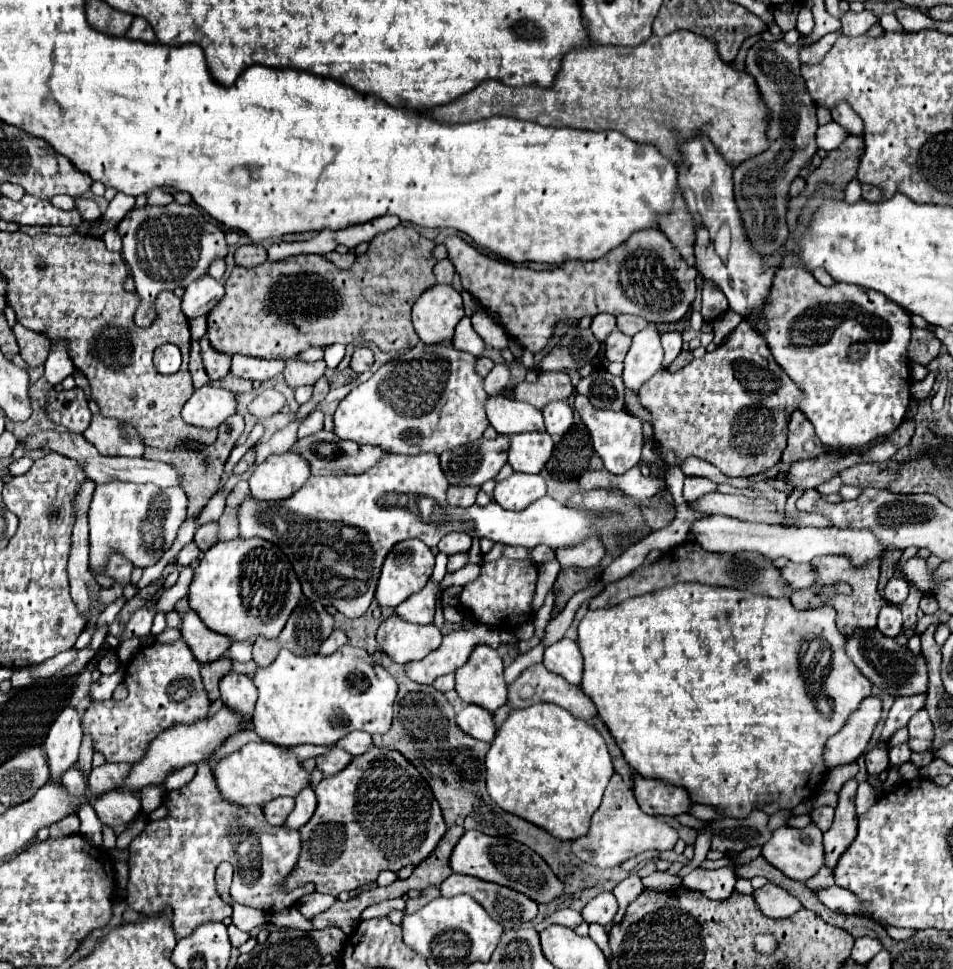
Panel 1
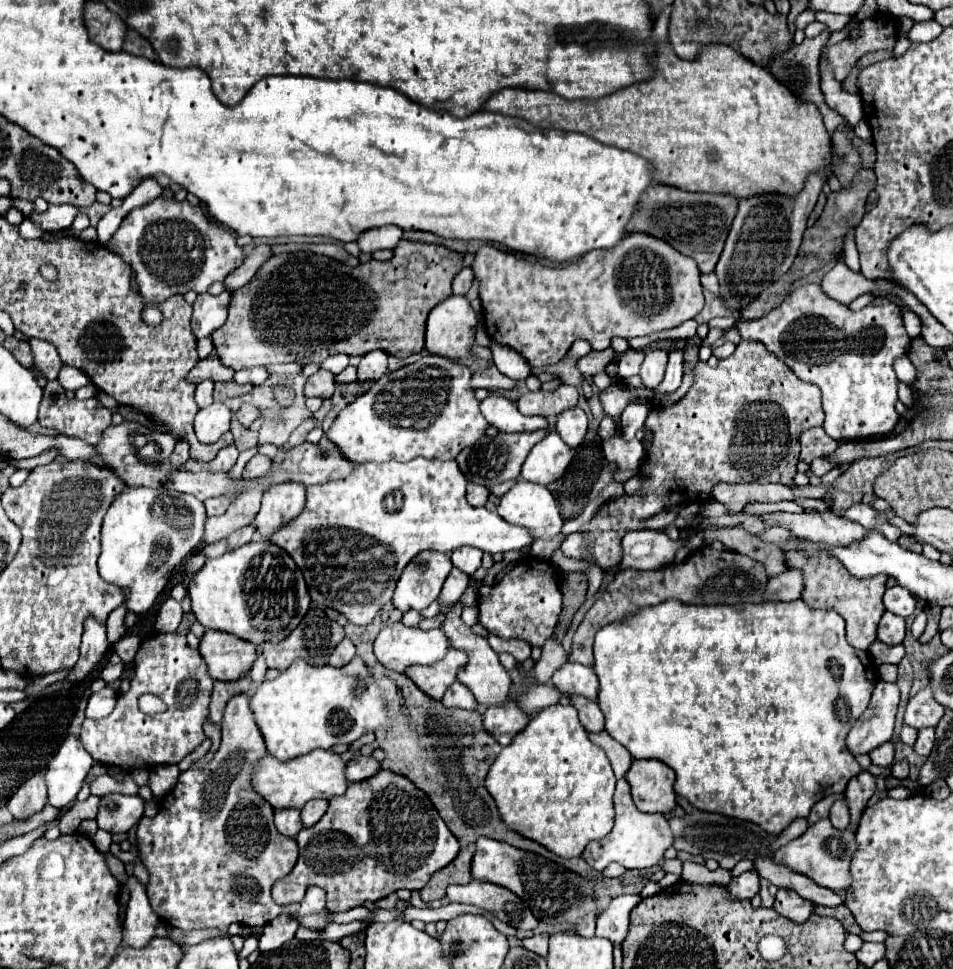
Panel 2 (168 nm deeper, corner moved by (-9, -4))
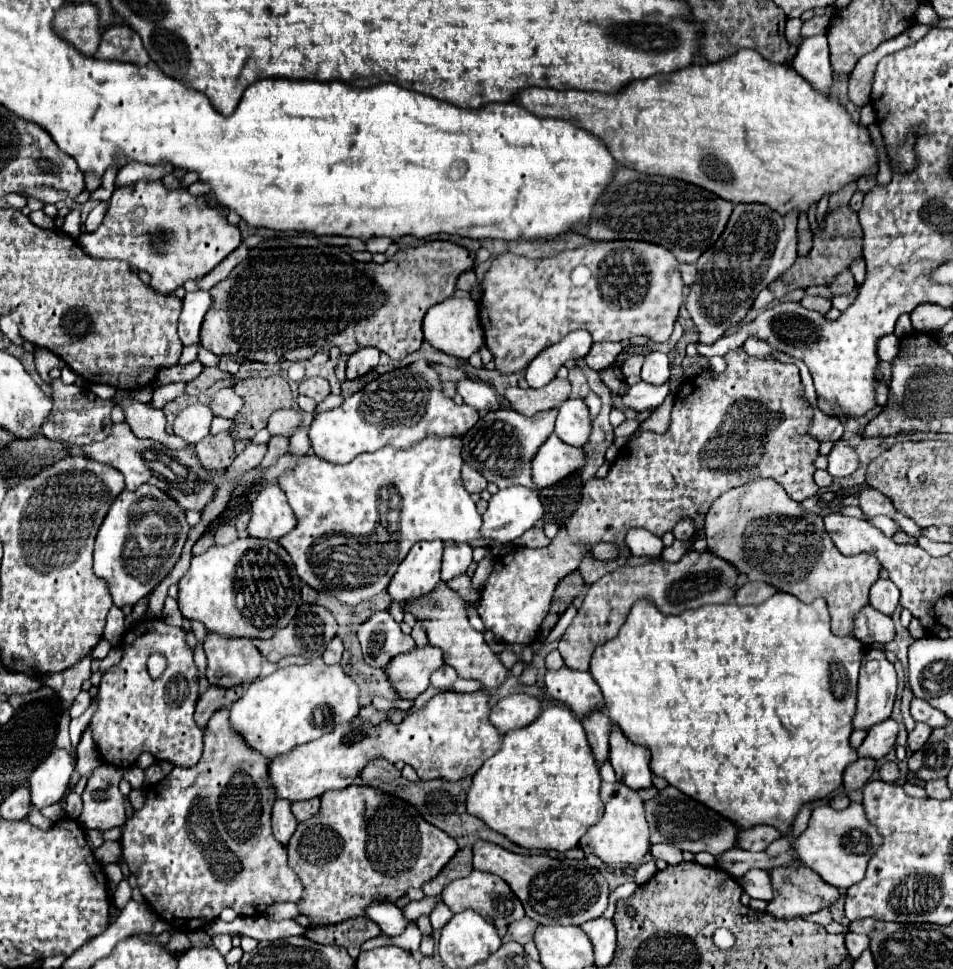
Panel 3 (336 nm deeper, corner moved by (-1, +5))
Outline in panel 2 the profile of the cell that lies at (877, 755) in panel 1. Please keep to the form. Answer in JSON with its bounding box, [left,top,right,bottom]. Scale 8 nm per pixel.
[870,743,894,767]

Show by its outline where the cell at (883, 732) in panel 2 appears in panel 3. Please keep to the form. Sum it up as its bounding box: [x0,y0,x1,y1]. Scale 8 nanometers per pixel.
[854,648,896,728]

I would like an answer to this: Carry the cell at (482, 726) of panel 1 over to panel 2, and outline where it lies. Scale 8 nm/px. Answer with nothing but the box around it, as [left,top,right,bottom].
[484,705,530,745]

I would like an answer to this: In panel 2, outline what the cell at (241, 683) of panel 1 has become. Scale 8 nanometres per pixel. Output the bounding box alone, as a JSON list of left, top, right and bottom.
[138,693,326,931]

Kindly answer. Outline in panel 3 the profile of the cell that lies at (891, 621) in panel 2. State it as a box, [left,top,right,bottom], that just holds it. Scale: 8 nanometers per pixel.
[852,606,894,646]

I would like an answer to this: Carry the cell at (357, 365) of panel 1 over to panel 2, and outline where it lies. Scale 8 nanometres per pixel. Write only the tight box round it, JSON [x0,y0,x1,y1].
[358,351,388,381]

